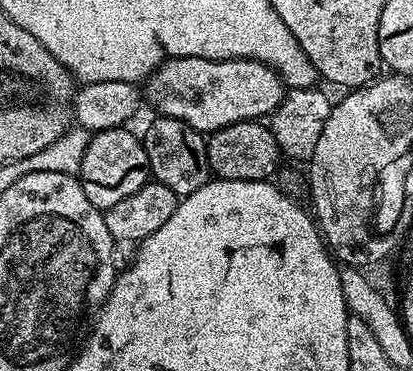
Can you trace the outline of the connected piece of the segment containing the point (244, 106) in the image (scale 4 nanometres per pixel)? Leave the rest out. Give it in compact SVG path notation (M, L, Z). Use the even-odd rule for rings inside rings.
M174 56L144 81L143 96L162 116L191 125L196 132L212 134L244 120L269 118L287 93L287 85L274 68L258 60L208 60Z

